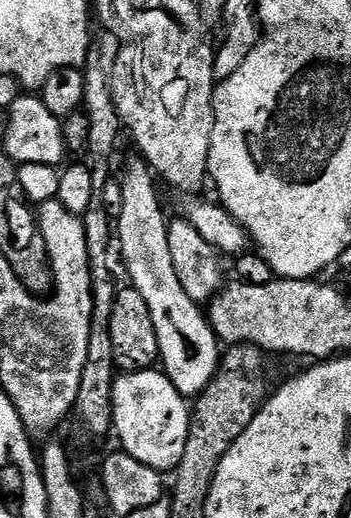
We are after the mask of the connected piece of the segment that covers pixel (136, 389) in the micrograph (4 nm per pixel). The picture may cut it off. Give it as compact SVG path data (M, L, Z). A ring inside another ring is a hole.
M134 157L134 160L126 167L126 172L120 176L120 182L124 189L124 209L120 209L120 217L116 221L116 239L122 242L122 259L126 262L126 271L130 274L129 286L135 287L148 304L148 310L152 313L152 325L156 325L156 337L158 338L158 357L164 364L166 362L166 375L158 372L158 369L150 368L144 371L123 372L119 374L113 383L113 432L118 437L121 450L126 451L130 457L134 457L141 464L154 468L159 473L177 470L185 446L188 441L188 429L190 428L191 406L180 395L177 387L170 381L179 375L178 387L186 391L190 387L190 371L217 371L220 362L220 340L215 331L210 327L207 312L199 304L194 303L184 293L184 285L180 285L176 278L176 265L172 261L172 253L168 246L168 215L162 212L162 199L158 196L159 184L156 176L145 159Z

